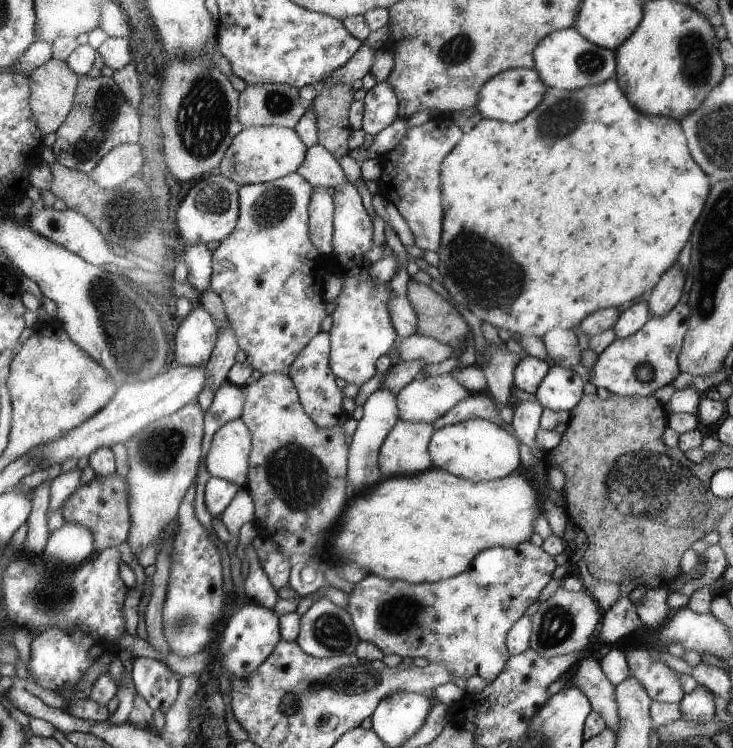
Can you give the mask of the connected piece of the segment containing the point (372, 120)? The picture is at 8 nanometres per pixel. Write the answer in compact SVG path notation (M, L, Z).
M388 80L376 83L368 90L363 101L363 130L374 136L398 118L400 101Z

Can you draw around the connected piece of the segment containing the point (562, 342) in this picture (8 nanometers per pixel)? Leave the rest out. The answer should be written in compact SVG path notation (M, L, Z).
M552 329L541 338L546 347L549 358L564 368L571 368L580 364L582 349L578 337L573 329Z

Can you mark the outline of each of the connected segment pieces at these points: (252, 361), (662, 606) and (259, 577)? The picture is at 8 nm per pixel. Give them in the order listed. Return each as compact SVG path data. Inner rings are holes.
M297 172L270 182L241 185L237 228L212 252L212 290L224 304L227 318L236 330L238 346L246 354L246 362L261 374L288 375L301 350L320 333L320 324L326 316L322 288L316 290L314 280L310 278L320 258L320 250L313 244L309 226L309 202L313 198L314 188L309 179L302 178Z
M662 586L647 588L644 596L638 602L634 602L638 616L652 631L658 630L662 624L665 624L666 618L672 613L666 603L669 593L670 590Z
M253 543L248 544L244 552L247 555L250 568L249 576L245 580L245 593L247 597L253 603L273 609L280 598L277 590L272 586L268 576L266 576L262 566L260 566Z

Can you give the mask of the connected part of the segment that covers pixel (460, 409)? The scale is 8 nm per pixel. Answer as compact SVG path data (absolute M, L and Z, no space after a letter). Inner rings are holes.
M488 392L482 394L470 393L466 400L461 400L456 406L450 408L448 412L444 413L444 416L440 416L438 420L435 420L432 426L434 430L440 430L444 426L456 424L457 422L482 418L504 426L511 434L514 434L510 425L504 422L499 412L498 404L494 402L494 398Z

